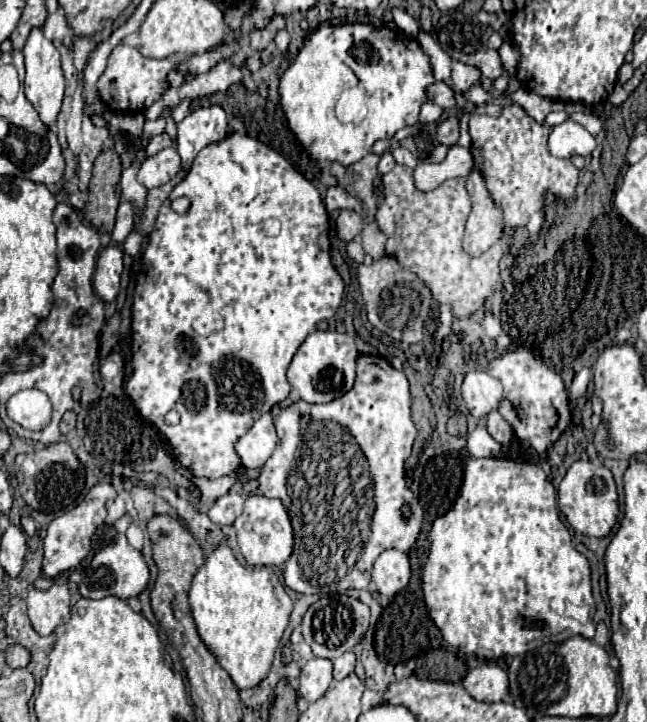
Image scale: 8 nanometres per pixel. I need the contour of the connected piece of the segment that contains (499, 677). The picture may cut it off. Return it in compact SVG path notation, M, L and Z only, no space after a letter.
M482 665L468 671L462 685L474 699L484 703L502 701L508 695L508 675L498 665Z

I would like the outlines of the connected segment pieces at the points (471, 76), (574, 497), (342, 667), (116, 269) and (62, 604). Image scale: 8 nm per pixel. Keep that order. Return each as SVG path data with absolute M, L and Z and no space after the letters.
M452 63L452 87L464 93L470 85L476 85L480 79L480 71L476 67L464 63Z
M576 461L564 475L558 487L558 505L562 513L566 515L568 523L574 527L576 533L588 535L588 537L606 537L618 517L618 493L616 493L616 483L612 479L612 473L598 465L594 467L590 461Z
M348 651L348 653L340 655L340 657L336 657L332 663L334 663L334 679L336 679L336 681L342 681L342 679L348 677L350 673L354 673L356 657L354 657L352 651Z
M108 245L96 261L96 273L94 273L94 291L104 301L114 301L120 287L120 275L124 269L122 263L124 253L116 245Z
M52 585L46 591L32 589L26 601L30 623L40 635L50 635L71 614L70 590L66 585Z

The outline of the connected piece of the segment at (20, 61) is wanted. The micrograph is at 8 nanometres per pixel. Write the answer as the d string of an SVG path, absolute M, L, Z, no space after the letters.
M10 51L10 53L6 53L6 55L2 57L2 63L12 63L12 65L18 69L18 73L20 73L20 81L24 79L24 55L22 55L20 51Z

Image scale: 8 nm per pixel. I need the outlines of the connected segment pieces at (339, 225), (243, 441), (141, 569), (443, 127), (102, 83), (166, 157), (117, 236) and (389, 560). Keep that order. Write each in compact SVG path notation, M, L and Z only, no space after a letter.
M340 211L336 219L336 231L342 241L352 241L362 231L362 219L354 211Z
M264 413L252 429L242 435L236 443L236 453L242 461L244 469L258 469L266 463L266 459L272 455L274 447L278 443L274 421L270 413Z
M130 517L118 519L114 541L94 555L94 559L90 563L92 575L84 577L84 581L78 585L78 591L80 591L82 597L86 597L86 599L104 599L108 595L114 595L114 597L120 597L120 599L128 599L128 597L138 595L148 585L150 573L148 573L146 561L144 561L142 553L126 541L128 525L130 525Z
M450 117L444 123L440 123L436 137L438 137L440 143L444 143L448 147L454 145L458 141L458 119L456 117Z
M120 43L114 47L114 51L108 57L106 71L98 79L98 91L100 97L110 111L128 111L128 113L142 113L146 111L154 101L162 97L162 93L168 89L168 75L174 71L178 63L174 59L148 59L144 57L136 47L130 47L126 43Z
M166 147L142 163L142 167L138 171L138 181L144 187L152 189L152 187L160 187L160 185L168 183L178 171L180 171L178 151L176 151L176 147Z
M122 201L120 203L120 207L118 207L118 215L116 215L116 227L114 227L114 231L112 231L112 239L116 241L116 243L122 243L126 237L128 237L128 233L132 231L132 227L134 227L134 217L136 217L136 207L134 207L134 203L130 203L130 201Z
M386 549L373 565L373 596L380 606L386 608L396 593L407 587L410 581L408 555L396 549Z

